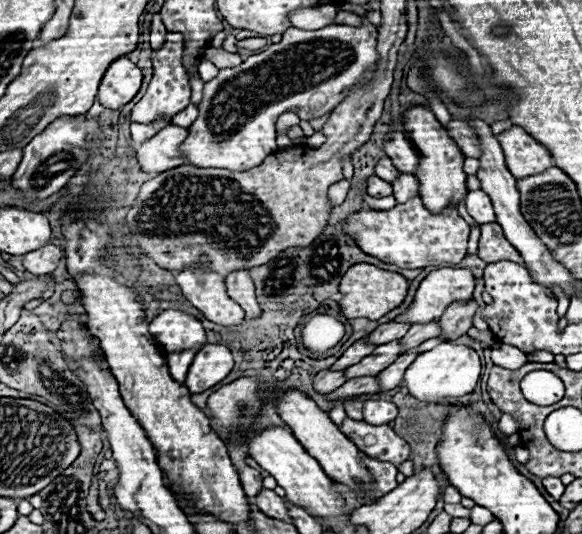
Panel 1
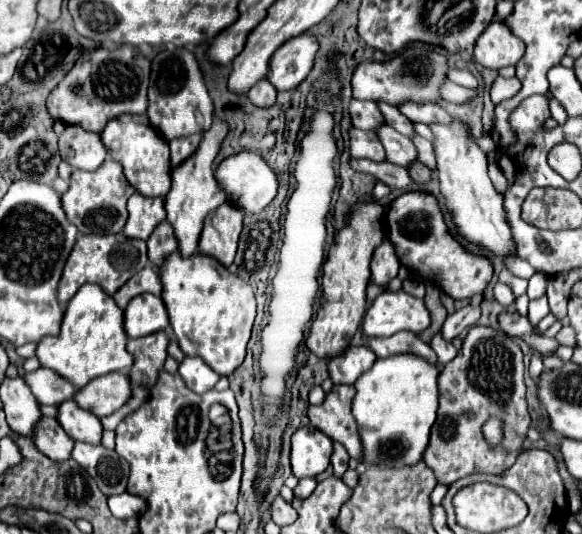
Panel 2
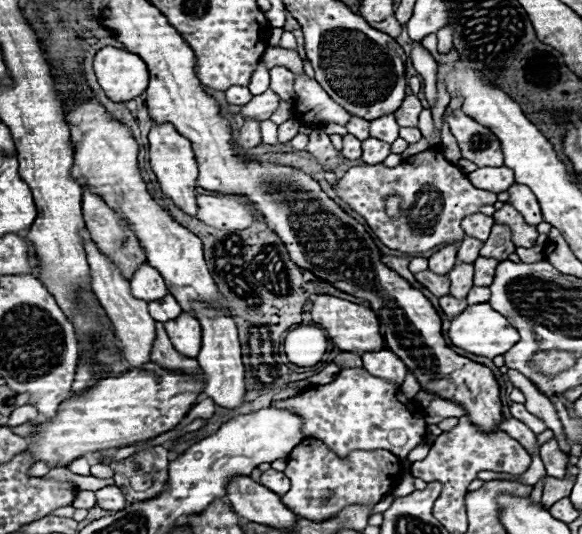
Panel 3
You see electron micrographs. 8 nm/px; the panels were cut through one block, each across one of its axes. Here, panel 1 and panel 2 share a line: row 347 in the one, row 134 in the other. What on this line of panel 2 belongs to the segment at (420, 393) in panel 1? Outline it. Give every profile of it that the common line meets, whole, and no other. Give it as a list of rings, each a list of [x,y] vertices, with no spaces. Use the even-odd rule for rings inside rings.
[[[454,120],[450,126],[432,124],[436,134],[436,160],[438,160],[438,180],[440,192],[444,196],[444,208],[450,212],[452,222],[458,234],[476,246],[486,248],[500,260],[516,256],[516,242],[512,240],[512,228],[508,226],[504,196],[494,190],[494,184],[488,176],[486,154],[468,140],[468,130],[460,120]]]

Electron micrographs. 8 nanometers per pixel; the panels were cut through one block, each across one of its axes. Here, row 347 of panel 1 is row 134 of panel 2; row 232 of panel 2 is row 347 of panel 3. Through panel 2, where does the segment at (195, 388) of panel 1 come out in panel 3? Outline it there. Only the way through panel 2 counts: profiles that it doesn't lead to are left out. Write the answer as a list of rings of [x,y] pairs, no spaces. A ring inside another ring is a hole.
[[[180,314],[174,320],[164,322],[164,328],[174,344],[174,348],[188,356],[188,358],[196,358],[200,352],[200,324],[194,316],[190,314]]]

